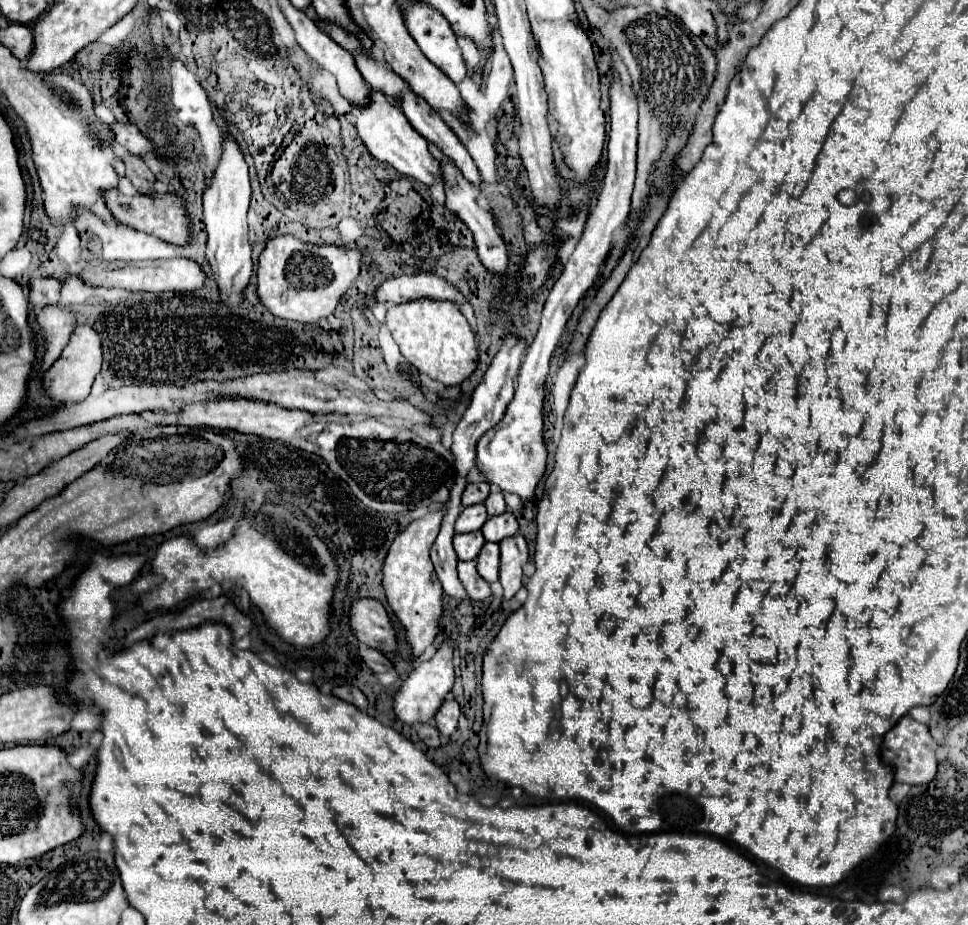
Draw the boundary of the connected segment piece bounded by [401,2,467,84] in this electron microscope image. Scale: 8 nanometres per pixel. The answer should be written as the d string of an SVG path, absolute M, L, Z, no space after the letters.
M403 2L401 8L403 8L403 16L405 16L407 30L413 36L413 40L417 42L417 46L421 48L421 52L437 68L441 68L455 84L459 84L467 76L467 66L465 66L461 48L457 44L457 38L453 36L453 30L451 30L449 22L439 12L435 12L427 2Z

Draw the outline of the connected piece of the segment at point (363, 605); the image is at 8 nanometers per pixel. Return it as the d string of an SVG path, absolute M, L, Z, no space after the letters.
M371 598L353 602L351 626L359 642L377 648L379 652L385 654L397 650L397 630L381 602Z

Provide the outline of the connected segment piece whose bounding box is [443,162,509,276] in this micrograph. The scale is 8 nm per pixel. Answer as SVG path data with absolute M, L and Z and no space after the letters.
M443 162L443 178L445 178L445 196L447 196L445 206L447 206L451 212L455 212L455 214L469 226L469 230L473 232L473 236L475 236L475 246L477 246L477 254L479 254L483 266L487 268L487 272L493 274L493 276L503 276L503 274L507 272L507 268L509 268L507 248L505 248L505 242L503 242L503 238L501 238L501 234L499 234L499 230L497 230L497 226L495 226L491 214L489 214L487 210L483 210L483 208L477 206L479 188L473 186L473 184L469 184L469 182L461 176L461 172L459 172L453 164L449 164L449 162L447 162L447 164Z

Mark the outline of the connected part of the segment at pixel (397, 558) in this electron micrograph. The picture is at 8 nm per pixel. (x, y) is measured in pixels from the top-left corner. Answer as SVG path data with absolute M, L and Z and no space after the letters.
M441 506L439 510L427 512L423 518L413 520L401 534L397 534L383 564L383 588L387 592L387 600L397 620L407 630L407 642L411 644L415 656L421 656L425 648L433 644L439 632L439 618L443 614L443 588L433 570L429 550L439 534L445 514L447 510Z

